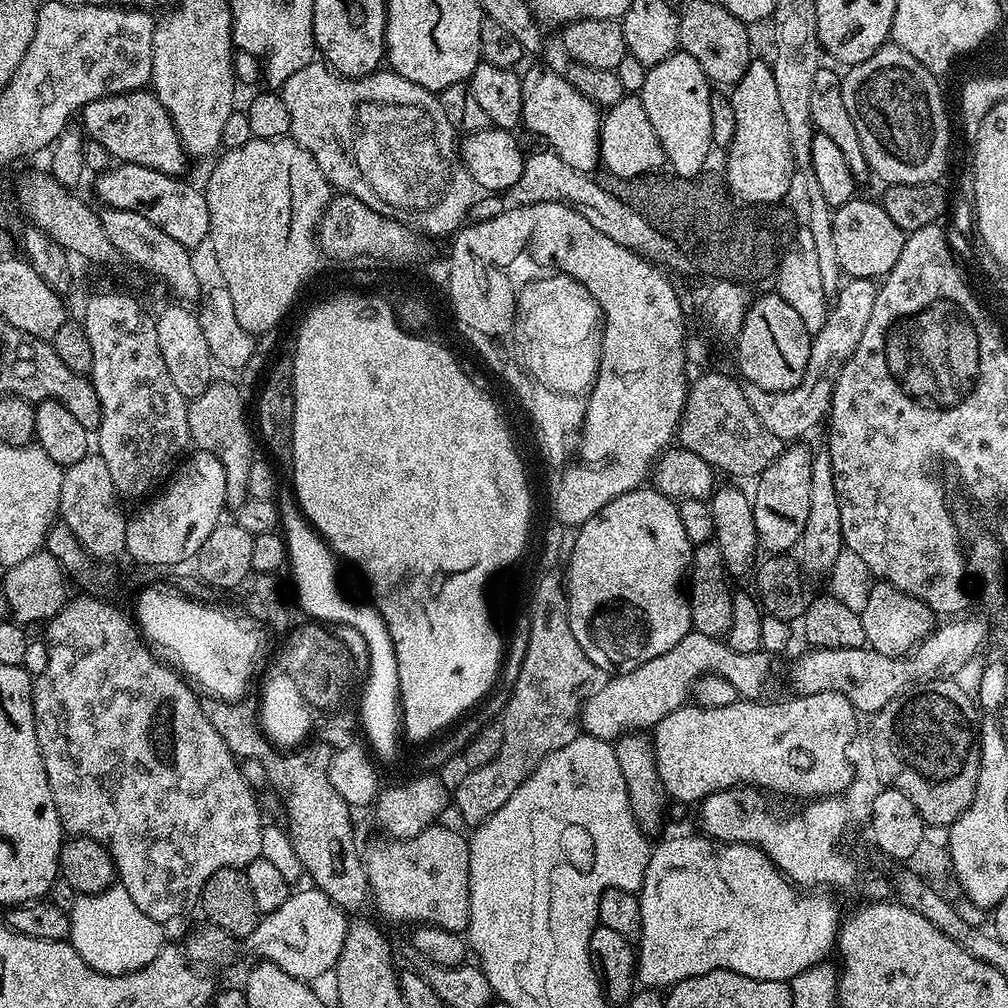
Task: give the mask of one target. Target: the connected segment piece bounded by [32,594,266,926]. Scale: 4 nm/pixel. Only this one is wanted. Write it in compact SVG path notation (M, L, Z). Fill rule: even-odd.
M84 595L88 596L80 596L77 600L76 597L69 599L64 609L46 624L48 661L44 664L44 673L35 677L32 686L38 746L42 762L46 766L50 794L54 794L54 806L58 810L61 829L72 836L89 836L99 842L116 863L119 887L128 891L134 906L138 906L138 910L142 910L146 918L154 918L154 922L164 926L167 925L167 920L176 920L183 912L199 905L202 886L206 886L206 878L210 878L210 874L223 868L245 869L262 856L262 830L266 826L266 820L260 817L260 808L256 805L255 794L252 793L253 785L240 771L240 765L232 757L232 751L228 749L226 742L222 742L218 730L214 730L206 714L202 714L201 697L192 693L193 685L167 663L164 665L156 661L157 653L149 647L139 627L131 619L128 621L114 605L107 604L104 600L95 600L92 597L95 595Z

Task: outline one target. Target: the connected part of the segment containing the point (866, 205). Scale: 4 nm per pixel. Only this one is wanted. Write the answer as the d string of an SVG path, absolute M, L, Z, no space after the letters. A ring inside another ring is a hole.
M854 198L832 212L835 253L841 273L854 280L876 280L888 275L902 254L905 233L886 214L883 203Z

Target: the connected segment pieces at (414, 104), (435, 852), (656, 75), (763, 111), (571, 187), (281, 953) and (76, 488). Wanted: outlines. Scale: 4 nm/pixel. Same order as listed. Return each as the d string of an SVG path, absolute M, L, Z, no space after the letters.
M313 62L302 66L302 70L290 74L290 78L286 78L286 82L282 86L282 95L286 102L286 110L290 113L291 139L295 140L297 144L301 144L316 159L322 174L333 189L339 190L345 196L358 198L358 202L370 206L370 210L383 216L389 216L391 220L402 222L413 232L423 234L425 237L427 237L426 235L451 237L469 219L469 217L467 218L468 211L471 210L472 203L476 200L478 189L476 183L470 178L466 166L460 161L458 133L454 126L450 126L450 118L446 118L446 114L442 114L442 106L437 93L426 90L391 70L377 70L371 72L369 76L353 78L338 75L328 67L327 63Z
M437 822L422 830L422 834L414 834L414 838L405 840L393 840L384 838L381 844L376 844L366 852L366 871L368 873L368 891L371 903L376 903L376 908L388 920L405 920L408 926L421 924L437 924L439 928L445 928L451 932L463 933L468 926L468 911L470 910L470 898L468 897L468 871L470 870L470 854L468 853L468 840L460 837L452 828L443 828L443 823Z
M682 50L673 52L662 62L648 68L646 82L638 95L642 106L646 106L646 118L650 118L650 126L654 126L667 167L672 167L677 177L699 177L708 160L708 151L713 151L710 130L710 98L713 91L702 66L698 66L698 62Z
M753 59L746 74L731 89L734 106L734 138L728 144L724 172L733 197L754 204L780 204L790 187L793 162L785 115L778 99L777 83L767 59Z
M543 151L536 152L533 156L532 153L525 155L522 178L518 178L518 182L514 182L514 186L510 190L513 205L565 204L578 214L582 214L582 217L590 222L590 226L594 226L594 230L602 230L602 234L606 234L606 238L614 238L614 242L618 242L618 246L626 246L632 252L636 252L657 266L669 264L674 270L680 268L680 250L676 247L675 242L666 238L666 234L662 234L654 226L650 226L650 222L646 222L646 218L642 218L642 214L638 214L638 210L630 210L630 206L626 206L626 202L618 202L618 198L614 198L614 194L602 190L602 186L598 186L596 179L589 173L574 170L574 166L566 166L566 162L562 162L562 158L558 158L556 152Z
M315 886L293 891L276 910L261 917L253 934L246 938L251 950L259 959L279 966L286 974L309 982L316 976L335 969L341 956L349 919L329 896Z
M89 454L64 468L58 516L63 524L74 530L74 538L78 538L93 557L105 556L108 559L105 561L112 562L116 555L124 552L129 517L124 516L120 503L122 497L114 486L114 478L110 478L110 470L99 454Z

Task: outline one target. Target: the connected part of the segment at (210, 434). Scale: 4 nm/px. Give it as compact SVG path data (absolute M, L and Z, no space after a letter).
M219 382L209 384L205 392L191 397L188 406L188 425L192 435L191 443L201 452L214 454L214 458L218 458L218 462L222 462L222 470L226 470L227 507L232 510L239 508L245 500L249 499L248 475L254 459L254 453L252 453L252 436L254 440L254 432L250 424L250 429L248 429L248 424L244 421L244 400L240 397L239 390L232 384L219 384Z

